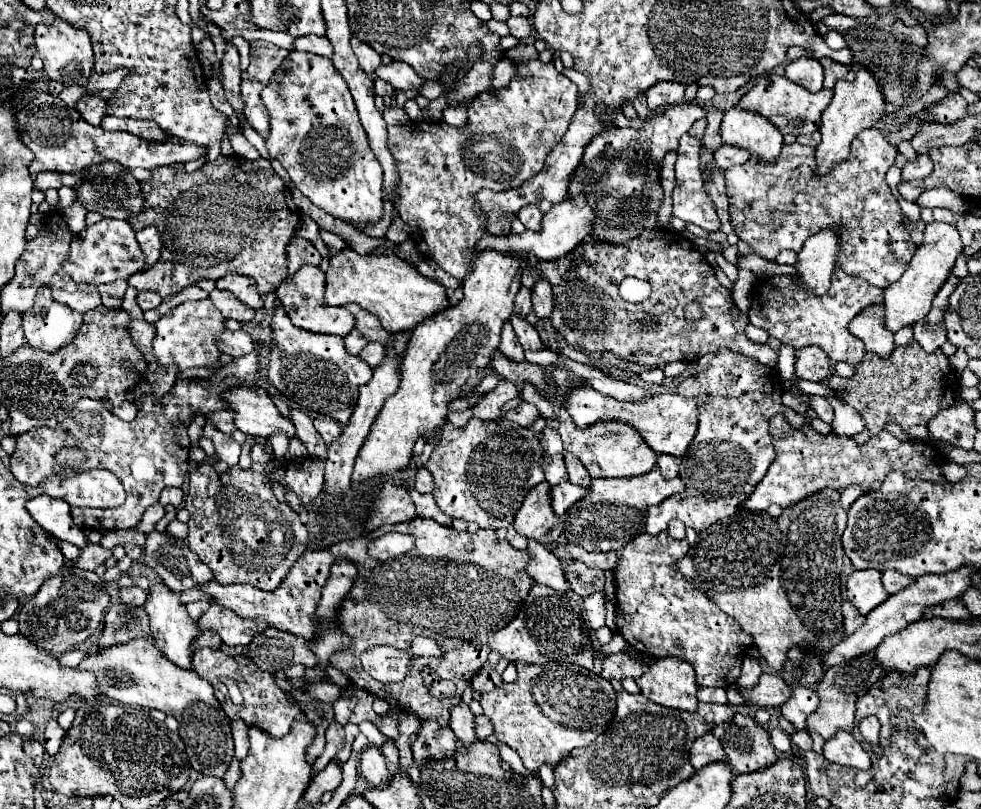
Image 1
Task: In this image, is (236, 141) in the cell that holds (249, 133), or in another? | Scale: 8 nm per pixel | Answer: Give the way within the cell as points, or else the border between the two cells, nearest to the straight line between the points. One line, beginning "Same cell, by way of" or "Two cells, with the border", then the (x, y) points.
Two cells, with the border (243, 133), (246, 140), (248, 140), (250, 144), (257, 148), (261, 156)

